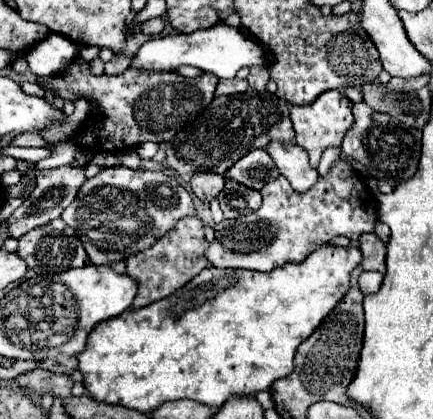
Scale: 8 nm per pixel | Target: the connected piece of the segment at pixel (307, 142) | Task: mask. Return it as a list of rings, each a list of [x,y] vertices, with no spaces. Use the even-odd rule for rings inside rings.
[[[324,91],[312,105],[292,105],[290,107],[290,119],[296,131],[296,143],[302,145],[310,155],[310,165],[318,167],[320,155],[326,147],[340,147],[342,137],[348,131],[348,127],[354,123],[352,115],[352,101],[344,97],[340,91]]]

